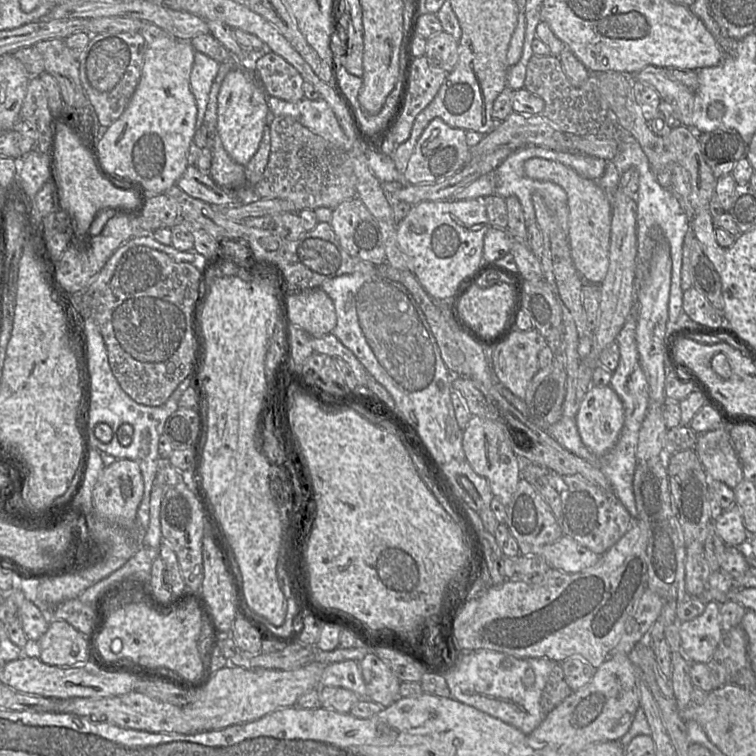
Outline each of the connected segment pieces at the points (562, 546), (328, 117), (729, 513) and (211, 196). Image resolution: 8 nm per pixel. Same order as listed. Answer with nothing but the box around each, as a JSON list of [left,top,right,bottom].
[[540,535,601,573],[268,97,355,152],[713,504,750,547],[176,165,261,205]]

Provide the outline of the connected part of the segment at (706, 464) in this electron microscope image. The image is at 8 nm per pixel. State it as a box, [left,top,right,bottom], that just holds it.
[694,425,743,489]

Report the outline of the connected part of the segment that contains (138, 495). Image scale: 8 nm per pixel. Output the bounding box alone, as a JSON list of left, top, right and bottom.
[93,459,144,527]

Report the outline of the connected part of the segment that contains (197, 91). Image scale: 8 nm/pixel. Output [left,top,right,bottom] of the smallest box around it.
[190,53,219,129]

